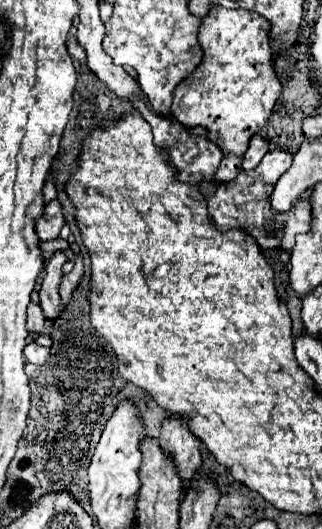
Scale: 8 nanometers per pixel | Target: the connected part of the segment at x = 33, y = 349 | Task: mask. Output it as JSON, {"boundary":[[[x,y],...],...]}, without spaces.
{"boundary":[[[30,342],[30,344],[24,348],[24,356],[26,356],[26,362],[40,366],[40,364],[44,364],[44,362],[48,360],[50,348],[42,348],[42,346]]]}

